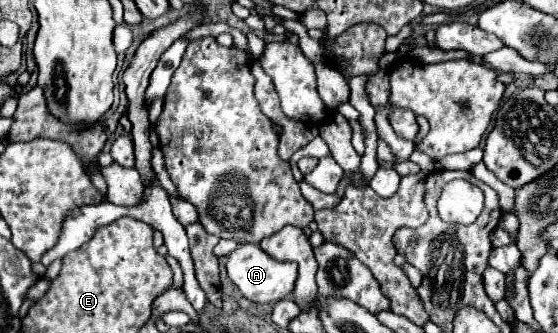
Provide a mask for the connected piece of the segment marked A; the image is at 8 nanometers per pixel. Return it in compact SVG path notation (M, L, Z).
M244 243L244 245L236 247L228 255L226 269L228 269L228 277L236 283L236 287L242 291L242 295L254 303L276 303L280 299L286 299L292 293L294 281L298 277L298 265L294 265L290 261L284 263L284 261L272 259L256 243Z

